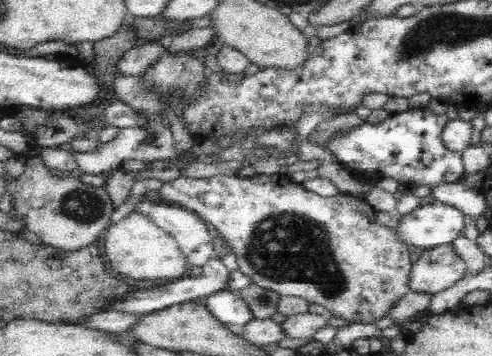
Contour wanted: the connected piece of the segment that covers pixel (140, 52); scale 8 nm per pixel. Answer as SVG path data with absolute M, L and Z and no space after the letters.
M143 45L142 47L133 46L127 52L121 54L121 58L116 62L116 74L129 78L129 76L139 76L143 69L166 51L165 48L156 45Z

